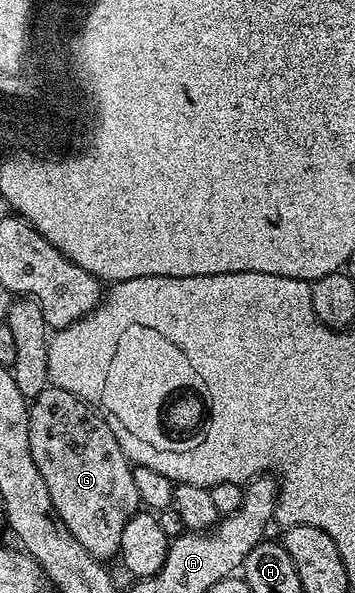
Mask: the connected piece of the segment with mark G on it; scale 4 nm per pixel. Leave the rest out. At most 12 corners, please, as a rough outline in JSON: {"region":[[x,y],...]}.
{"region":[[50,387],[27,436],[59,519],[97,561],[142,508],[98,410]]}

